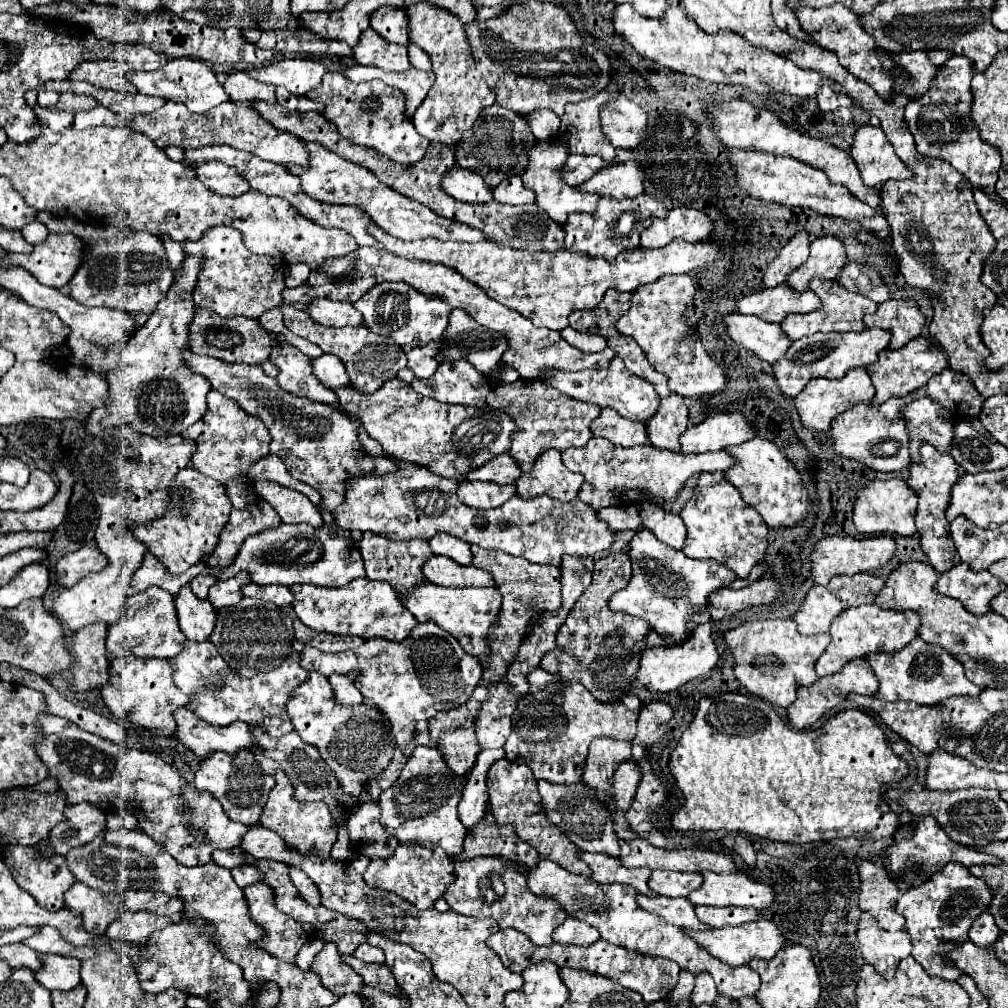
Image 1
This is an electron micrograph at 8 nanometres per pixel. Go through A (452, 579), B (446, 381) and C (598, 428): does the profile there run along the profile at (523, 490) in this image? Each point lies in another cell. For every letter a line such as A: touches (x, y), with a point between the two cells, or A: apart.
A: apart
B: apart
C: apart

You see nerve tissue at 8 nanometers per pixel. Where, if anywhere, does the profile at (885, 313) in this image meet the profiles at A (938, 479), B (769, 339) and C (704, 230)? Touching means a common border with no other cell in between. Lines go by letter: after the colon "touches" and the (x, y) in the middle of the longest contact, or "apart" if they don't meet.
A: apart
B: apart
C: apart

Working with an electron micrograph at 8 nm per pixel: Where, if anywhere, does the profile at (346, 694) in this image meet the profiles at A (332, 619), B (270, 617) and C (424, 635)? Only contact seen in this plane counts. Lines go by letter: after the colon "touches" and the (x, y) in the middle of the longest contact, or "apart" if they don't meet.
A: apart
B: apart
C: touches (354, 681)

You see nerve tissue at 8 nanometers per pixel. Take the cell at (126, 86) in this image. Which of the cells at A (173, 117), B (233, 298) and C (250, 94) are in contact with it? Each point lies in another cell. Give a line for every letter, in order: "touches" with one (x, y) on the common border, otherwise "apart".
A: apart
B: apart
C: apart

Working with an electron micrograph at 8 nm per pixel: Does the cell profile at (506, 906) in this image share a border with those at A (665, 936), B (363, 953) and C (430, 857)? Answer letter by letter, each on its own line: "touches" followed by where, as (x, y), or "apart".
A: touches (546, 895)
B: apart
C: touches (452, 881)

